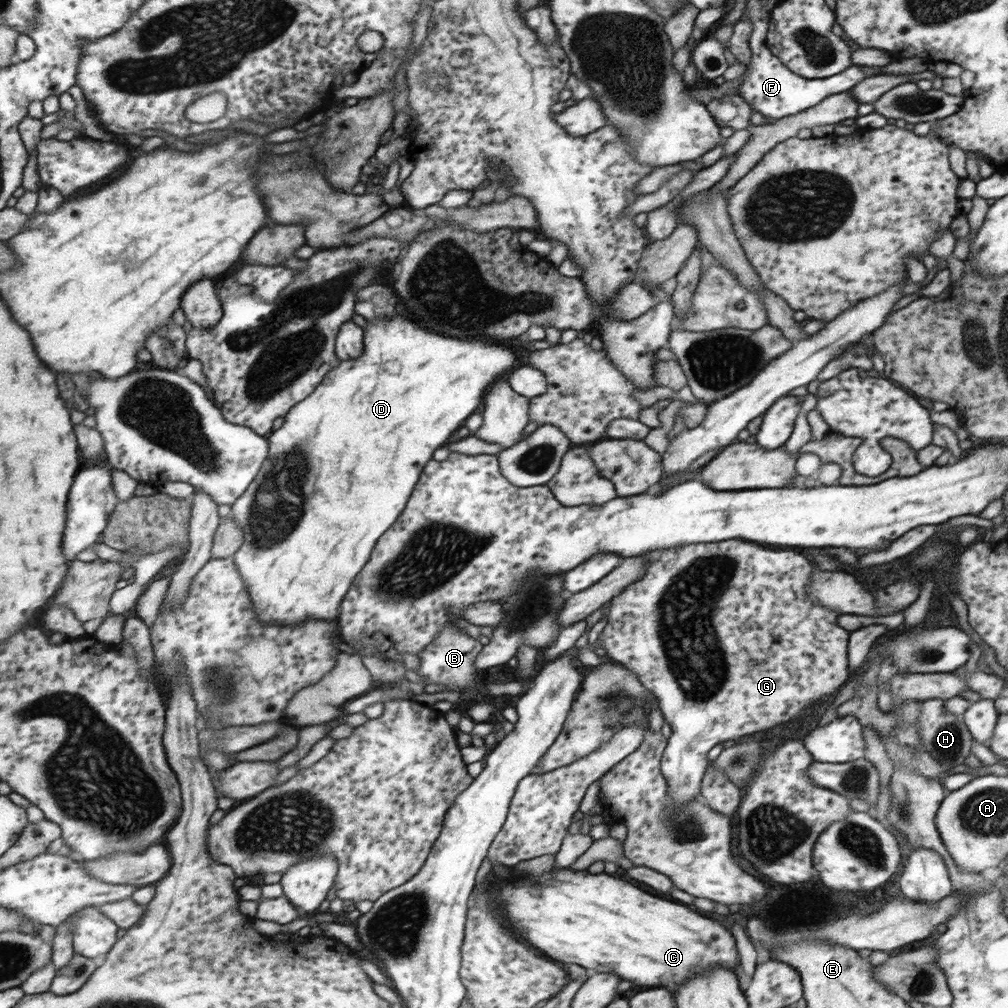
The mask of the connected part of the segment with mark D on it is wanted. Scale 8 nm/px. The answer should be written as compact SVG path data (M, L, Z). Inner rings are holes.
M401 309L390 319L367 320L365 331L365 351L361 357L341 361L333 370L330 370L315 392L303 402L295 405L284 423L279 429L274 430L268 437L271 445L271 456L261 467L256 481L249 486L248 492L239 497L231 506L231 514L235 520L245 527L245 542L236 552L233 559L237 563L245 584L249 587L259 620L265 624L303 625L305 621L317 619L335 621L340 616L340 608L347 596L349 589L355 582L357 574L363 570L372 558L371 552L376 548L375 544L389 529L399 520L401 512L405 510L412 498L412 492L420 482L421 468L425 462L431 461L431 454L435 448L439 448L447 438L449 432L455 432L461 426L461 420L475 412L475 408L481 404L481 396L487 390L487 384L493 384L505 372L515 368L517 354L513 348L505 344L497 344L494 340L459 340L457 338L445 338L434 332L425 330L415 319L407 316Z

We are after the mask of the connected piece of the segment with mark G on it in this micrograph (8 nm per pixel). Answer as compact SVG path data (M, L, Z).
M729 539L727 541L697 543L696 545L674 546L663 549L645 557L646 573L639 580L626 586L609 601L605 626L598 635L598 643L605 654L615 663L633 671L640 679L643 687L648 687L651 697L655 698L664 722L671 727L667 746L660 759L660 770L668 783L668 802L682 804L691 801L700 792L704 773L707 772L709 753L725 740L738 740L751 736L755 732L771 729L779 724L809 714L820 706L824 706L850 679L851 669L848 666L848 638L850 632L835 624L835 610L819 606L809 597L808 586L811 585L811 565L801 554L791 550L772 550L761 545Z

